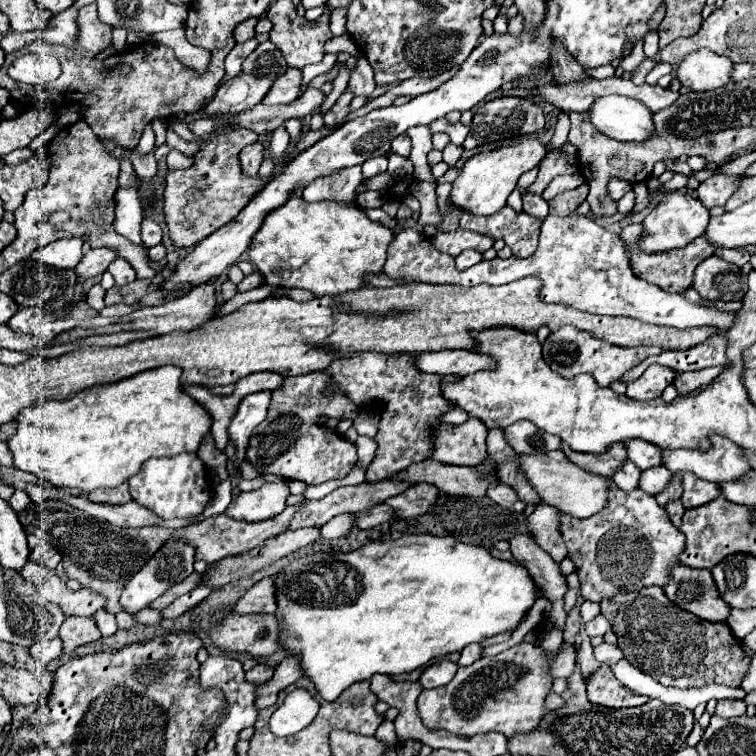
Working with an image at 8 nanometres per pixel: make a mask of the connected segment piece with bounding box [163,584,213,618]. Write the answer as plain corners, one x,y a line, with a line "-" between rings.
205,584
197,586
195,590
191,590
191,592
179,596
171,606
167,606
167,608
163,610
163,618
177,618
177,616
181,616
181,614
193,610
193,608
199,606
211,592
213,592
213,586
205,586

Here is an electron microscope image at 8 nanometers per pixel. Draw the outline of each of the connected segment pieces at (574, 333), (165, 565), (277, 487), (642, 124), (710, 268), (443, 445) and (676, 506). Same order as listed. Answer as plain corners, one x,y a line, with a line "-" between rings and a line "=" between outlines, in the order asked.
559,328
557,332
551,332
549,338
543,342
543,358
551,366
553,372
561,374
563,378
573,378
581,372
591,374
599,386
609,386
629,370
633,370
639,362
643,362
651,354
659,354
661,348
647,348
647,346
637,346
637,348
623,348
609,344
603,338
595,338
589,332
581,332
577,328
=
171,542
165,544
125,586
123,594
121,594
121,606
125,612
129,614
137,614
139,610
147,608
155,598
159,598
163,592
167,592
173,584
185,580
191,572
193,572
193,550
191,546
183,544
183,542
=
285,482
263,484
259,490
241,492
235,504
229,504
227,514
243,522
263,522
281,514
287,506
289,488
=
605,96
589,110
595,128
621,142
645,142
653,136
653,112
639,100
627,96
=
713,254
695,268
691,286
705,300
741,300
747,290
747,274
=
469,418
459,426
439,424
435,428
435,452
431,458
443,464
477,466
489,458
485,438
487,426
477,418
=
675,500
675,502
667,504
665,510
667,510
669,518
673,520
673,524
675,524
675,526
681,526
681,518
683,518
683,514
685,514
685,508
683,508
681,500

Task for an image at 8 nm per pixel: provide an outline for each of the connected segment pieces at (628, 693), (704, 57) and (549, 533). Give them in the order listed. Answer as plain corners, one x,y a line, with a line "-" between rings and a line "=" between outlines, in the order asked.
607,666
597,668
591,678
587,680
587,696
593,704
609,706
609,708
627,708
627,706
641,706
649,700
649,696
641,696
627,686
619,684
613,672
=
701,48
697,52
691,52
679,66
677,66
677,78
681,84
695,92
707,92
715,88
727,86
733,72
733,62
727,60
727,56
719,56
707,48
=
539,504
535,512
529,516
531,534
535,536
535,542
555,558
555,562
561,562
567,556
567,548
561,536
561,522
559,522
559,510
555,506

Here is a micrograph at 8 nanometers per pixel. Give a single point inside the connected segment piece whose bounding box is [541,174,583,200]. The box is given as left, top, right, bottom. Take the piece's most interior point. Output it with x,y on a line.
561,183

